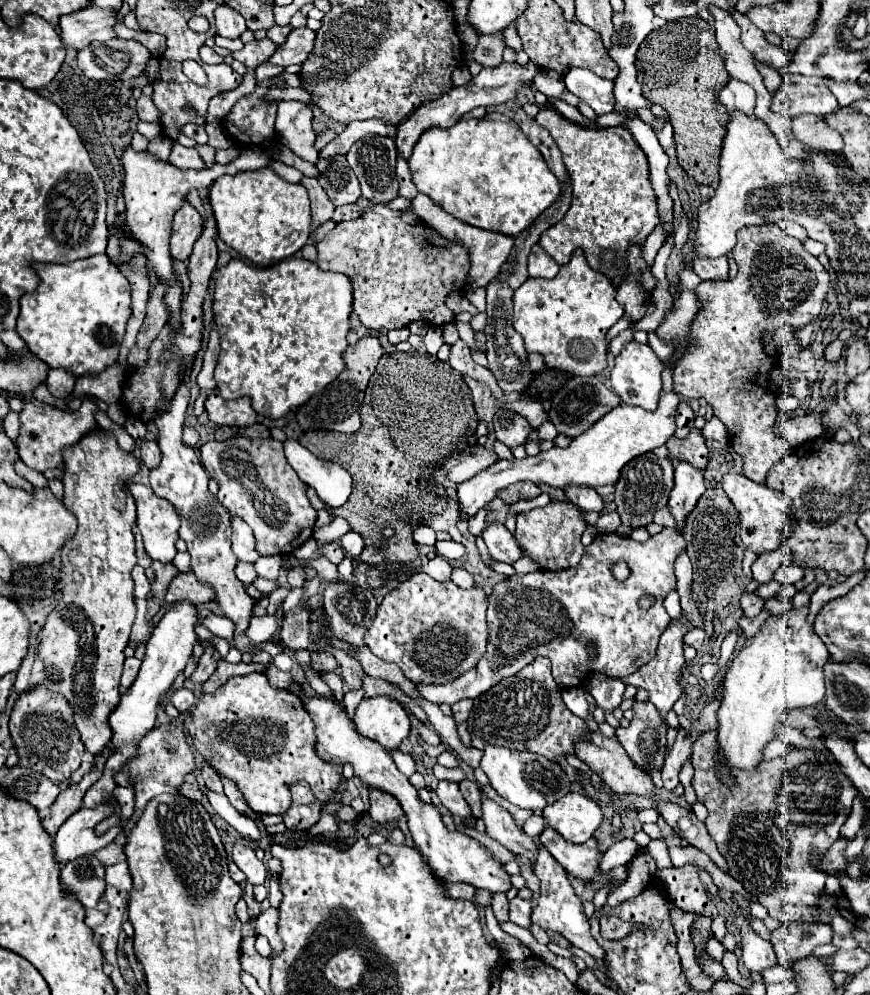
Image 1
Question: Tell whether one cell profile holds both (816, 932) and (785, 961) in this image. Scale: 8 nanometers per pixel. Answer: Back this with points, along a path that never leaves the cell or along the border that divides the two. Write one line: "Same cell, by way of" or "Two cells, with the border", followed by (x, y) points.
Same cell, by way of (816, 941)

